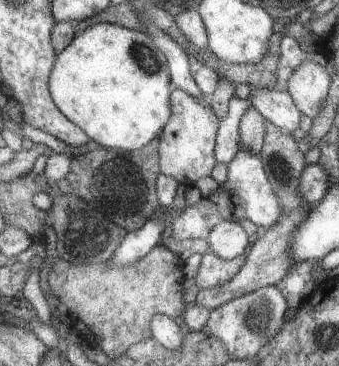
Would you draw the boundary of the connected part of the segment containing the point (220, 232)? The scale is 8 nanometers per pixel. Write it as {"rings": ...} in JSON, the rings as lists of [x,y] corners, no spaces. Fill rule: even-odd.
{"rings":[[[223,221],[223,223],[219,223],[209,233],[207,241],[209,241],[213,253],[223,257],[223,259],[227,259],[227,261],[233,261],[233,259],[245,255],[251,249],[251,245],[253,245],[251,235],[237,221]]]}

